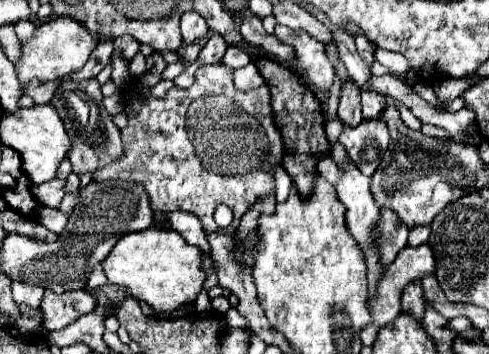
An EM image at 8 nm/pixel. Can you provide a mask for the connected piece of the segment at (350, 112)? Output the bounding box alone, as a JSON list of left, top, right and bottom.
[339,79,363,127]

